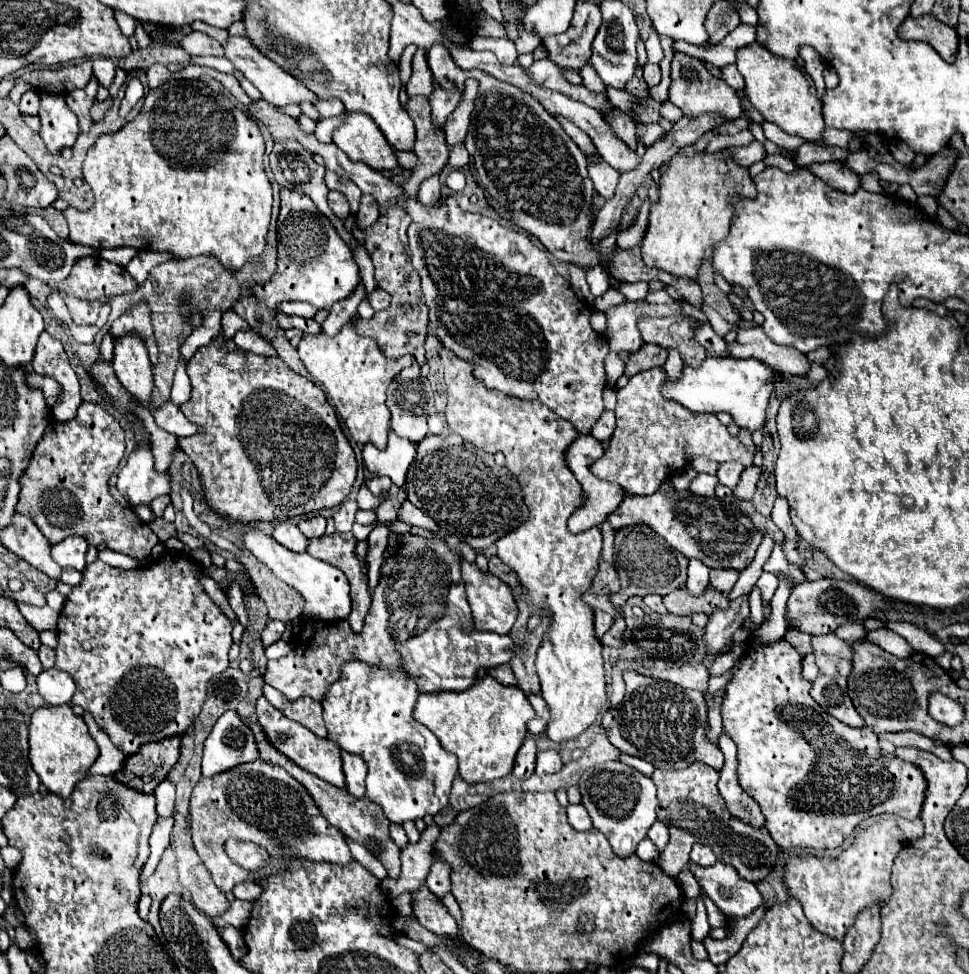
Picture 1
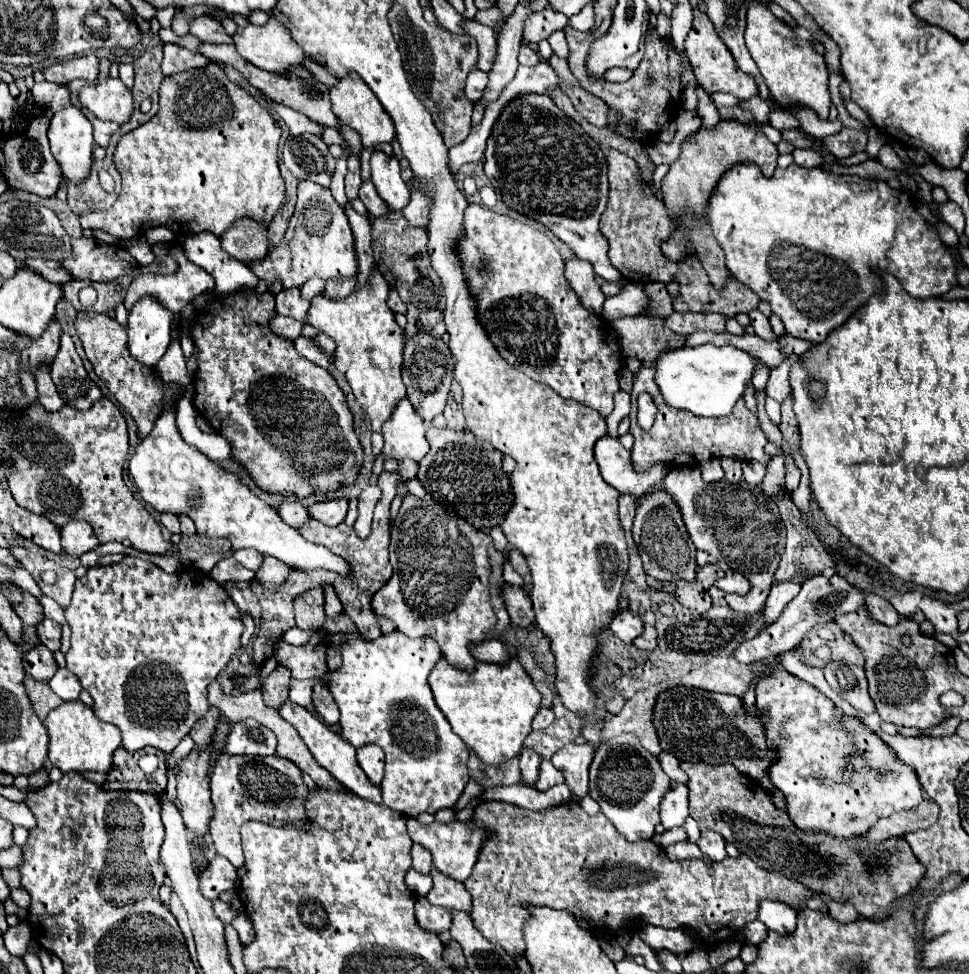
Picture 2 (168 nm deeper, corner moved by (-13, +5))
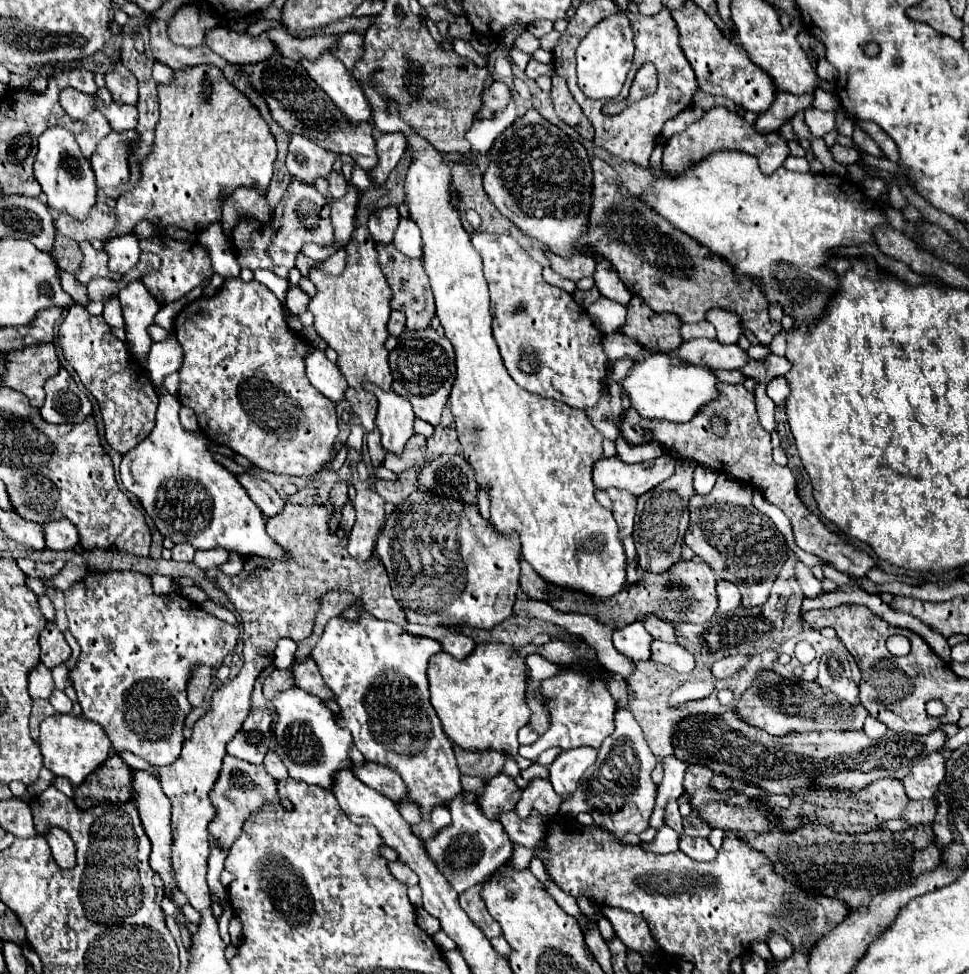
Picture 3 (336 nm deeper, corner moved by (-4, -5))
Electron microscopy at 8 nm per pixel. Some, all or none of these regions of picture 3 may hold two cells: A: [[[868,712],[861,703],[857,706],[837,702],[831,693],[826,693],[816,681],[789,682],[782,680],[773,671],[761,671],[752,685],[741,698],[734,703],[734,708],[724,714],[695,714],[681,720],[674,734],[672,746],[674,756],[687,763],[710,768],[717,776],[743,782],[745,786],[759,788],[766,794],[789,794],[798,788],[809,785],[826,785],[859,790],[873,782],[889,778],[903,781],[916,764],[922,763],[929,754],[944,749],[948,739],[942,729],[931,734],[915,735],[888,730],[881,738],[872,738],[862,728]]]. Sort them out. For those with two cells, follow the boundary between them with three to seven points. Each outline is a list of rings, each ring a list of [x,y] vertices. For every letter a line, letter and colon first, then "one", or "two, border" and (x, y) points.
A: two, border (734, 707), (747, 722), (773, 735), (784, 735), (792, 731), (804, 730), (861, 729)

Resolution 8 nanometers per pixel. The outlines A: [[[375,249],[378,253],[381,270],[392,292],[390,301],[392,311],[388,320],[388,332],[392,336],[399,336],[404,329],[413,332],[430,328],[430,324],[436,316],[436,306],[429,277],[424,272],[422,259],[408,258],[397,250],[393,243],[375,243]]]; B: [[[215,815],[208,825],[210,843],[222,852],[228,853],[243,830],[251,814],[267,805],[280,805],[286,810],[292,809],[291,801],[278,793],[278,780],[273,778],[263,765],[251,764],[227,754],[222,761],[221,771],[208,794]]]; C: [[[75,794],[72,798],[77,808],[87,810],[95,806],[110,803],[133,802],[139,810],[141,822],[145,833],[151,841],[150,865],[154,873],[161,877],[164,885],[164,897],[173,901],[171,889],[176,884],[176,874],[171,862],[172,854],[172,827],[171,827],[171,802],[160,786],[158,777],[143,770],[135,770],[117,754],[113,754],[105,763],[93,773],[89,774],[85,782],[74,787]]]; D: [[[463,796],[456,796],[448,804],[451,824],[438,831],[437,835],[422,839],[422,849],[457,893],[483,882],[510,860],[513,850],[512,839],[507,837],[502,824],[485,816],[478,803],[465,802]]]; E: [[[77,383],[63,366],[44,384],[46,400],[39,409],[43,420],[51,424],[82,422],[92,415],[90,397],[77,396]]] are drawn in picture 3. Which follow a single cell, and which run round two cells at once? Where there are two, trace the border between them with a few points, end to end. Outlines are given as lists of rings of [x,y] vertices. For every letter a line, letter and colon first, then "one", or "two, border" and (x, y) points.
A: two, border (392, 310), (399, 311), (405, 317), (405, 328)
B: one
C: two, border (132, 769), (132, 790), (134, 792), (132, 801)
D: one
E: one

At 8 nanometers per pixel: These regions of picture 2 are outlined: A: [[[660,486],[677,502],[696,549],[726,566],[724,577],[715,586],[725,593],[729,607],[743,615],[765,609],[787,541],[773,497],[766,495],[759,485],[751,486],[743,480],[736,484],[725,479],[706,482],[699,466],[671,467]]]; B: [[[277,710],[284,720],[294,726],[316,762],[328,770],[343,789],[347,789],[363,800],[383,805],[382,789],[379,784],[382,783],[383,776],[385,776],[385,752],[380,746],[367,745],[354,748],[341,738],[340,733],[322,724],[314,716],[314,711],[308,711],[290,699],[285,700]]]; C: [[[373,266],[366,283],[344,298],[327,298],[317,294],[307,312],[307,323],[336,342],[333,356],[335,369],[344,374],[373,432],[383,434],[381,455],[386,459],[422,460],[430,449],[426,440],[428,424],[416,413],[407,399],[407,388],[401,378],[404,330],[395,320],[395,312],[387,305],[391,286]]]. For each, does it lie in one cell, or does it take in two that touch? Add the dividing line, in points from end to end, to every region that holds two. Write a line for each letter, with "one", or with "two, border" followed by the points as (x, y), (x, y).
A: two, border (726, 567), (739, 571), (749, 582), (749, 589), (744, 594), (726, 596)
B: two, border (357, 748), (357, 763), (365, 775), (378, 785)
C: two, border (406, 397), (403, 396), (395, 404), (389, 417), (381, 425), (381, 431)

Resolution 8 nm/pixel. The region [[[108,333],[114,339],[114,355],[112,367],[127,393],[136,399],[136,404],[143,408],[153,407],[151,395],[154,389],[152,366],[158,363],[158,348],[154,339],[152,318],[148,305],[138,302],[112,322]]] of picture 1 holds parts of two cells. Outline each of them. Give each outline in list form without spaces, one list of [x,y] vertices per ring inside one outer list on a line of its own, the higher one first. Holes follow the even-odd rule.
[[[138,302],[132,309],[113,321],[108,333],[114,340],[129,334],[137,334],[145,344],[151,366],[157,365],[158,348],[154,339],[152,318],[148,305],[144,302]]]
[[[137,334],[114,340],[112,367],[127,393],[143,408],[153,407],[154,376],[144,342]]]

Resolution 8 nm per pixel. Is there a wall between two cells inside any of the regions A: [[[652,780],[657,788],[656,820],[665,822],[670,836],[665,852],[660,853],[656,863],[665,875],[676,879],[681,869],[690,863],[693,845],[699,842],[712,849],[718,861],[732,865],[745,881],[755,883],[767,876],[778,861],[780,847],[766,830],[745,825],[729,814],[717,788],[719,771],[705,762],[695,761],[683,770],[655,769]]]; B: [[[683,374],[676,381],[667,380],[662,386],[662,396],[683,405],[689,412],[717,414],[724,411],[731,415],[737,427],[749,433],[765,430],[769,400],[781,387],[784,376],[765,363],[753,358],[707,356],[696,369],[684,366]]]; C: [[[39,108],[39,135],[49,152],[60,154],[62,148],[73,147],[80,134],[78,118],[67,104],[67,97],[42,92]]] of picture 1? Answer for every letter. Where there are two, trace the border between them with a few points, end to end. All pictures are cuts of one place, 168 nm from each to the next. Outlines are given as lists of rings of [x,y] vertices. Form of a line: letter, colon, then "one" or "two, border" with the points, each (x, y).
A: one
B: one
C: one

